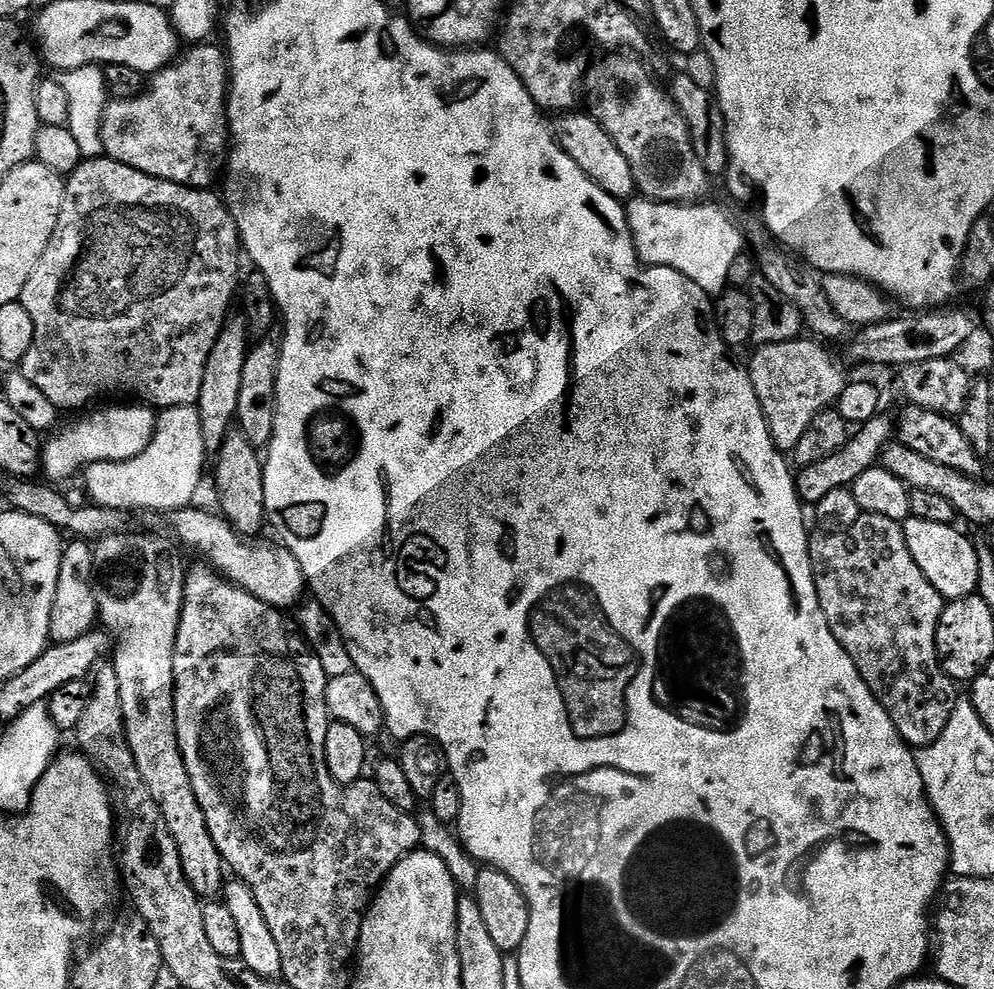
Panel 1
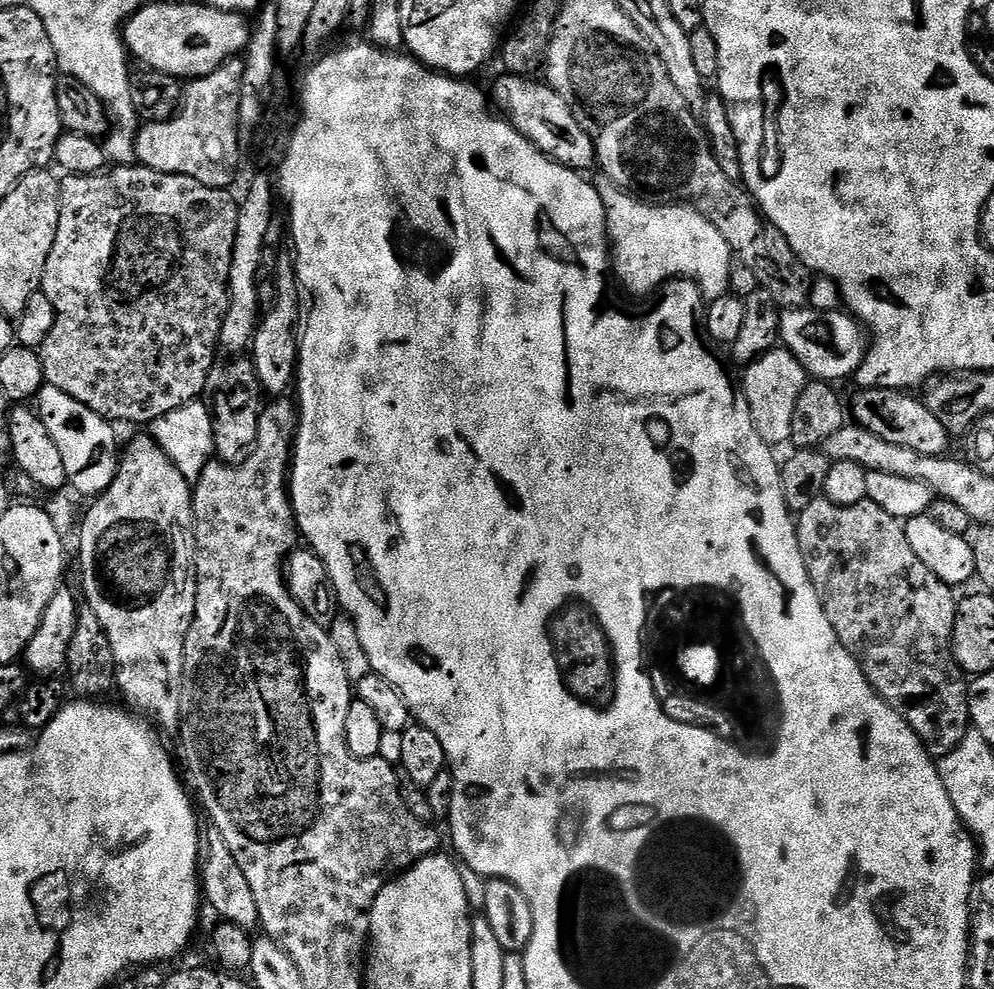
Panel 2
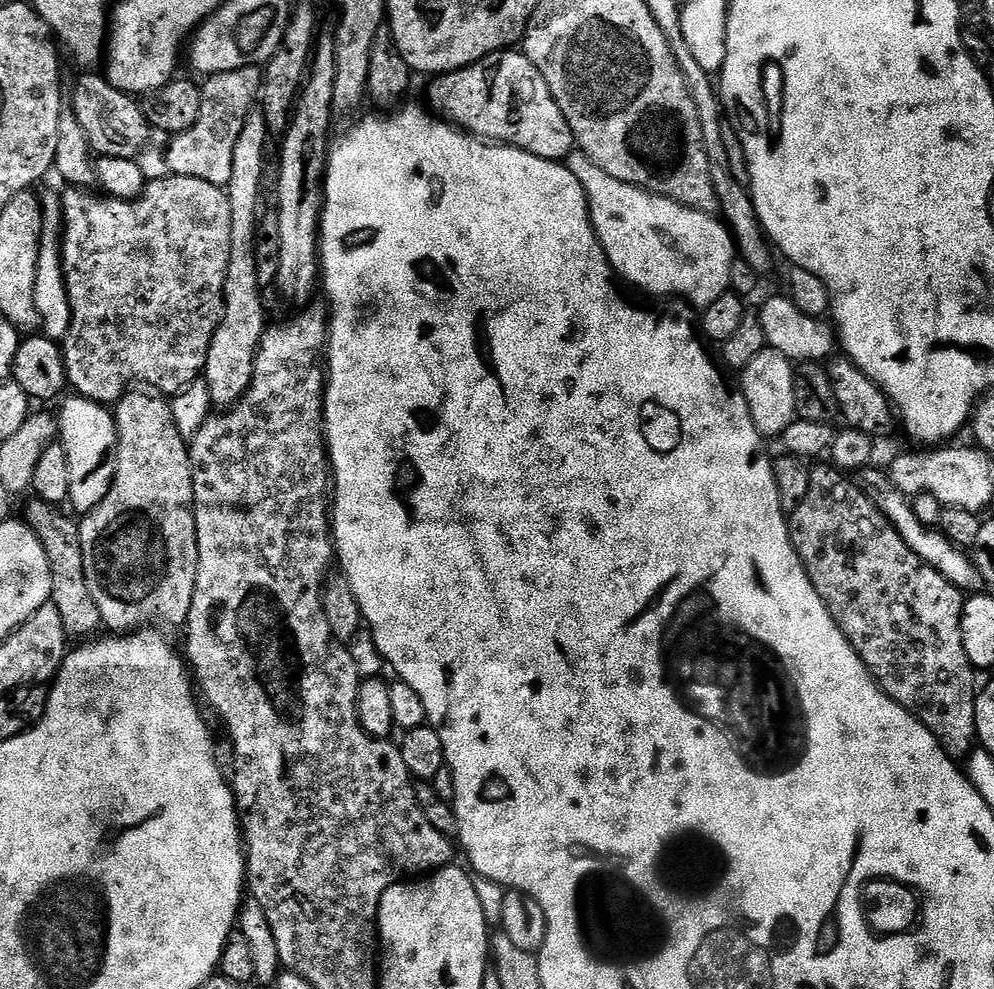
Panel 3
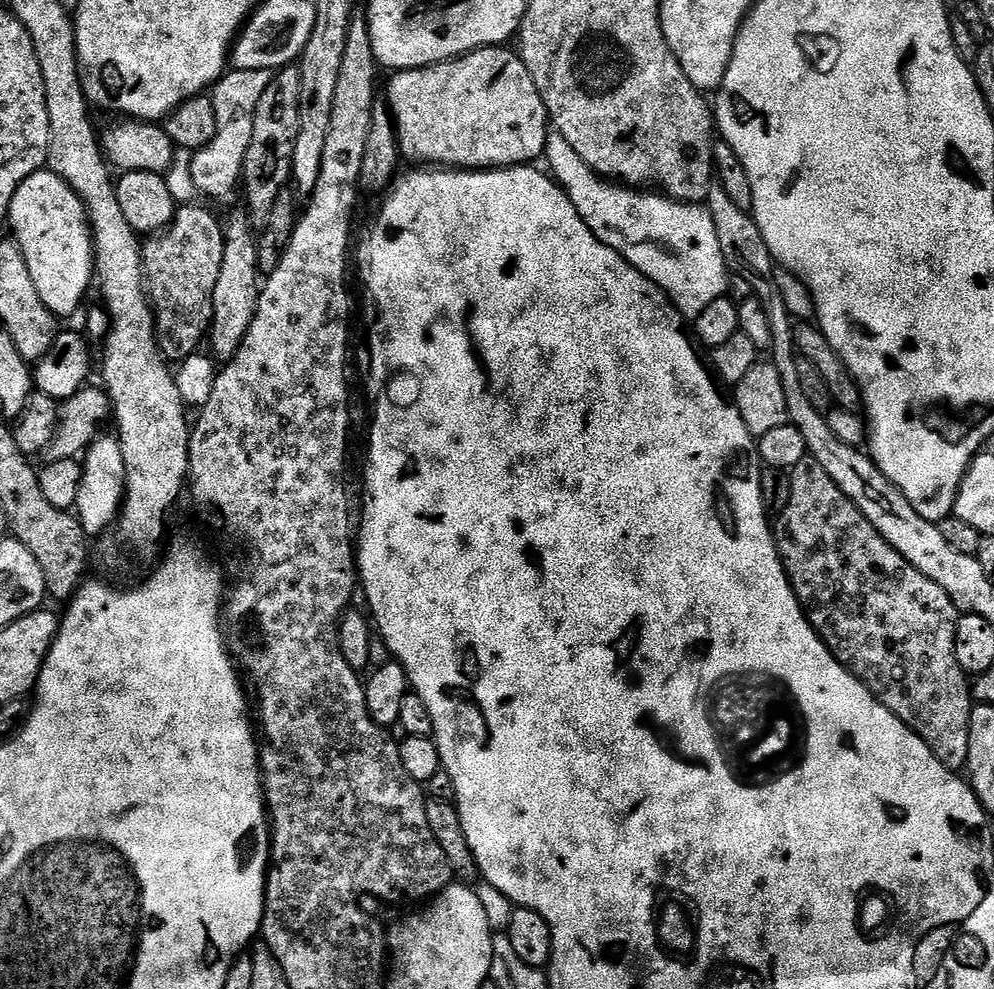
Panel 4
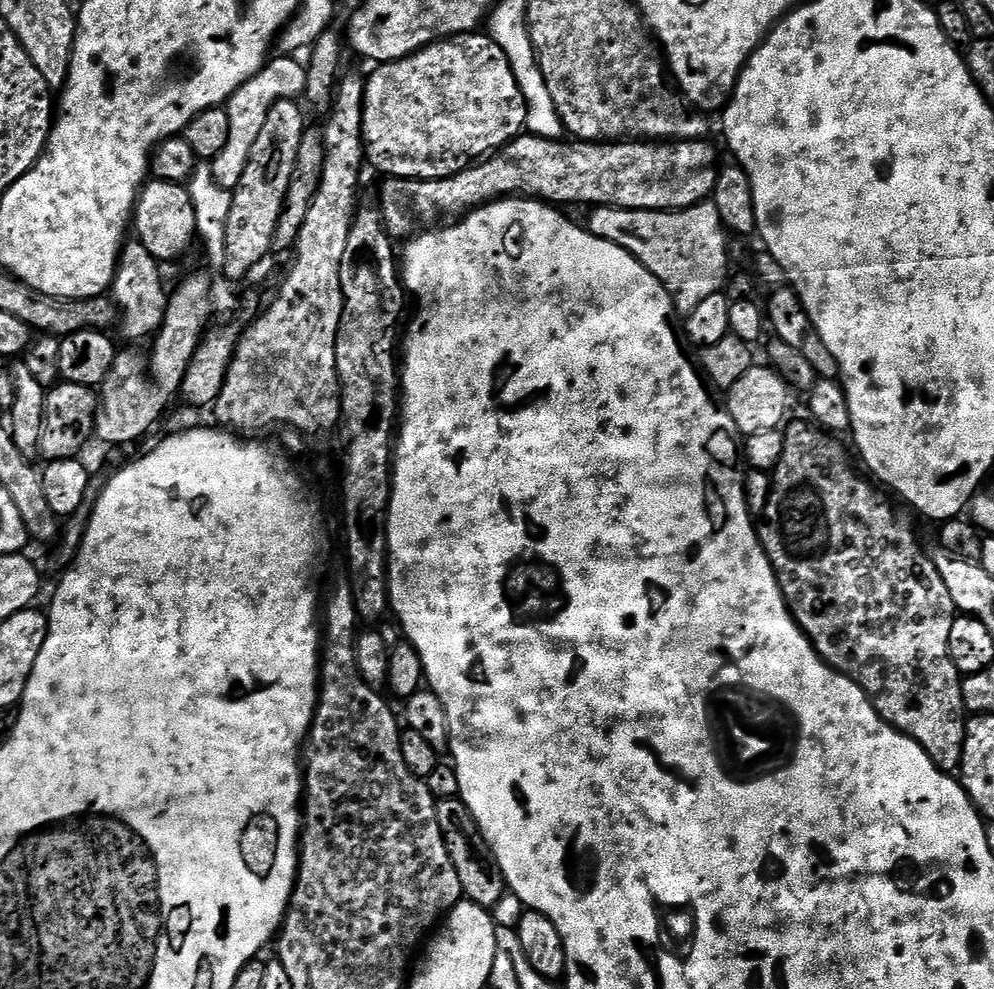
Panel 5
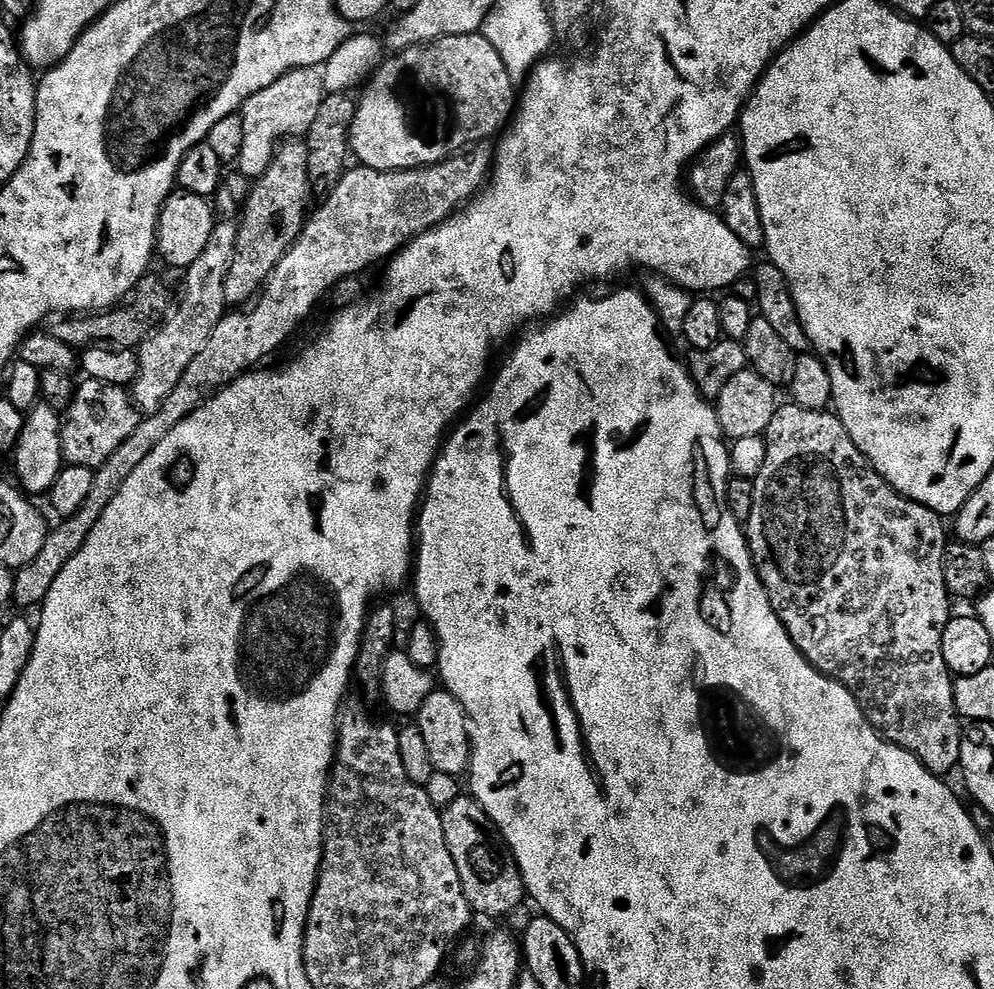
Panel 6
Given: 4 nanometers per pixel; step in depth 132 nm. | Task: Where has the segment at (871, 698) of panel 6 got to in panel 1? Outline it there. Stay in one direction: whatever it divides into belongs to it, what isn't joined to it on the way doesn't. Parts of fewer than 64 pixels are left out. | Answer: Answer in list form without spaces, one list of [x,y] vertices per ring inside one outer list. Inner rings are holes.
[[[861,514],[858,522],[854,522],[854,526],[843,530],[828,530],[823,534],[825,536],[813,535],[808,542],[812,577],[814,578],[814,586],[818,590],[818,602],[822,614],[826,618],[834,638],[838,638],[842,650],[846,650],[846,654],[850,654],[854,666],[858,666],[858,674],[862,674],[866,686],[870,686],[874,698],[878,698],[878,702],[884,707],[886,714],[890,714],[890,722],[894,722],[901,738],[913,749],[929,748],[934,742],[938,742],[938,738],[942,738],[942,730],[946,730],[946,722],[950,722],[950,714],[954,714],[954,706],[958,699],[957,681],[951,680],[944,673],[944,667],[940,665],[940,659],[936,653],[936,627],[944,613],[946,601],[937,588],[926,578],[926,574],[922,574],[918,562],[914,562],[914,554],[910,554],[910,546],[906,546],[906,534],[901,521],[882,518],[882,514]]]

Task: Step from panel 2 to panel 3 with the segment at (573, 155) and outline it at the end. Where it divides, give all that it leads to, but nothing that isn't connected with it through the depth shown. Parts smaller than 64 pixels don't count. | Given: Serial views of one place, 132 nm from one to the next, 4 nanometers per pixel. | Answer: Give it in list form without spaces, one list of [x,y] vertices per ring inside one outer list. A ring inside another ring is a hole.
[[[523,51],[491,52],[470,66],[437,75],[433,80],[436,81],[428,88],[427,101],[431,111],[485,142],[520,148],[557,162],[567,161],[576,148],[574,134],[562,110],[558,110],[550,86],[546,86],[546,78]]]

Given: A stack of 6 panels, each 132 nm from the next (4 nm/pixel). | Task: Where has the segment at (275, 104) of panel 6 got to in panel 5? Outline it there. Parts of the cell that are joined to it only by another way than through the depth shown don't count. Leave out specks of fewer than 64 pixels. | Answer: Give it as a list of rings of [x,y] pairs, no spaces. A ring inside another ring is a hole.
[[[280,54],[277,57],[277,60],[276,57],[269,59],[261,72],[254,74],[254,78],[250,78],[242,86],[238,86],[238,90],[234,90],[234,94],[228,99],[226,107],[230,118],[230,138],[222,154],[210,161],[214,182],[218,182],[218,186],[229,190],[235,190],[239,186],[242,170],[250,158],[250,150],[258,139],[270,109],[278,102],[296,100],[304,95],[307,67],[301,61],[299,64],[295,55]]]

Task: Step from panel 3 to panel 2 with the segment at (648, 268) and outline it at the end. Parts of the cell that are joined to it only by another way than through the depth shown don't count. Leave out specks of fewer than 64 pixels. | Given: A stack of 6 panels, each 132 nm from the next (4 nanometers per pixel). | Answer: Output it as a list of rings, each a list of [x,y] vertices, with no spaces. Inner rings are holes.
[[[603,174],[597,177],[594,183],[606,210],[615,279],[617,276],[640,298],[655,293],[669,280],[677,278],[696,283],[708,302],[729,295],[728,279],[734,263],[732,247],[701,212],[683,204],[645,202],[620,188],[610,177]]]

